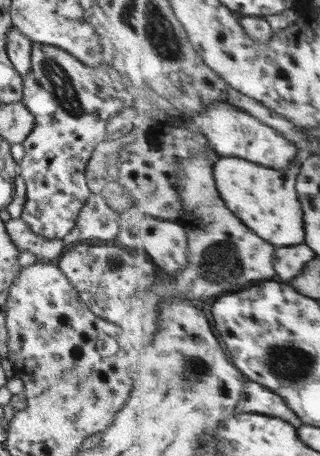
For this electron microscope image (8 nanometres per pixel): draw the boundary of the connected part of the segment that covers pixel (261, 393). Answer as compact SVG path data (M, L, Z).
M249 379L244 384L243 397L240 399L239 406L234 410L234 414L228 416L228 419L243 413L272 415L278 419L286 419L297 429L303 425L294 410L288 406L285 398L271 391L267 386Z

